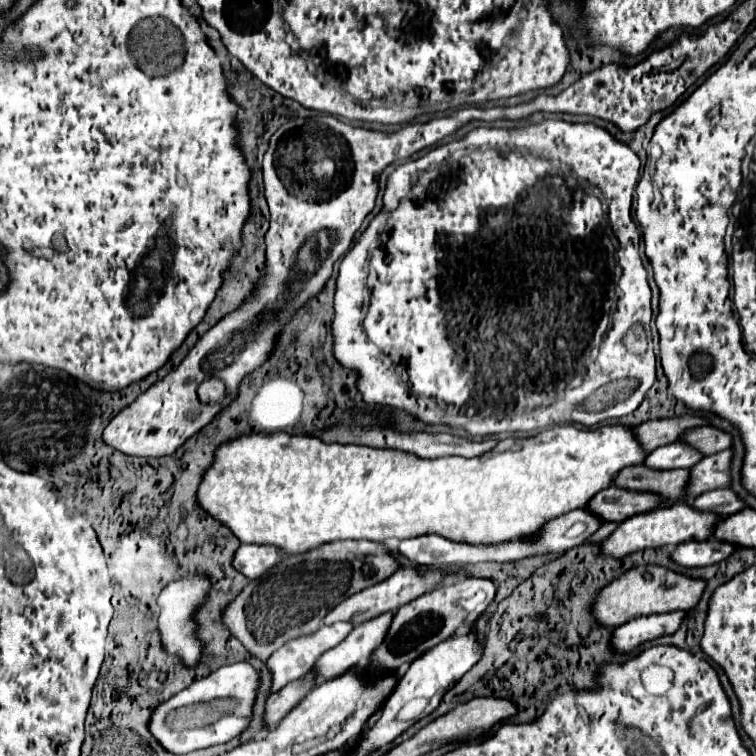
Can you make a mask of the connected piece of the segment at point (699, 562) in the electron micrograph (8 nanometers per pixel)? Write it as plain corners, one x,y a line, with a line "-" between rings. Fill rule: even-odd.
715,538
703,540
703,542
691,540
691,542
679,544
673,550
671,560
683,568
699,568
699,566
709,566
725,560
733,550
735,550
733,544
719,542

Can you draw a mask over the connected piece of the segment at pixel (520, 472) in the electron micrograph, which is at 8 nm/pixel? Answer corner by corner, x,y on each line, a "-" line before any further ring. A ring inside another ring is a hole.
571,424
565,426
553,426
549,430
543,430
541,434
533,438
507,438
497,442
497,446
477,458
459,458
459,456
441,456
441,458
421,458
411,452
403,450
383,450
383,448
371,448
371,446
357,446
357,444
327,444
315,436
291,436
287,432
275,432
275,434
251,434
241,436
237,440
231,440
227,444
221,444
215,452
213,466
205,472
203,482
197,490
199,504
205,508
211,516
215,516
221,524
231,528
231,532
243,542
243,544
273,544
283,548
289,554
309,552
311,548
319,548
319,544
329,544
335,540
373,540
373,542
385,542
389,538
405,540
415,538
423,534
439,534
455,542
469,542
469,544
487,544
487,542
499,542
509,538
519,538
537,532
547,520
561,516
569,510
583,508
591,496
595,496
599,490
607,488
613,482
613,476
633,464
643,464
645,452
637,440
631,434
631,428
627,426
601,426
601,428
577,428

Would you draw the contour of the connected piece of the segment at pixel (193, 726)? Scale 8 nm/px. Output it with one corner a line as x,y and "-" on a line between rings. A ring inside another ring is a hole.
249,662
221,666
207,678
195,680
189,688
169,698
169,702
157,706
151,720
151,732
161,742
161,746
173,754
187,754
213,744
229,742
251,724
259,686
261,686
261,676
-
219,698
231,702
221,702
215,706
215,700
-
187,706
195,706
195,708
187,708

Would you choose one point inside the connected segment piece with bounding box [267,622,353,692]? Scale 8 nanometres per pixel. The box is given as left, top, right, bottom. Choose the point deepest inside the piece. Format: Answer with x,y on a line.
294,659

